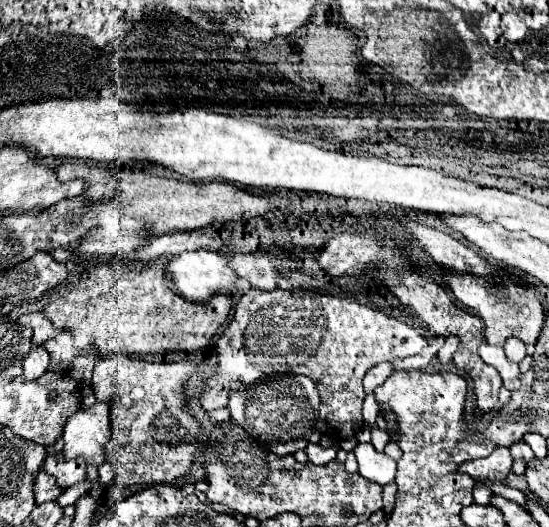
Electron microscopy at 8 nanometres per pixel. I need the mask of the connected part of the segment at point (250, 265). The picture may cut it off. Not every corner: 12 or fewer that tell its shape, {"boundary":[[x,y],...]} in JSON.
{"boundary":[[233,254],[237,276],[265,290],[277,288],[279,272],[265,254]]}

